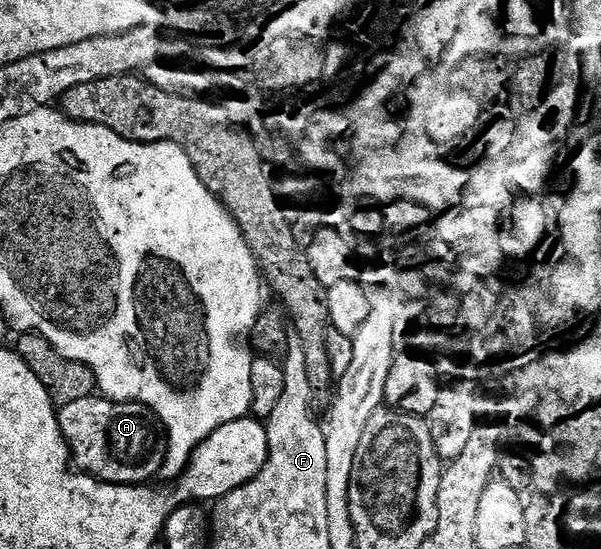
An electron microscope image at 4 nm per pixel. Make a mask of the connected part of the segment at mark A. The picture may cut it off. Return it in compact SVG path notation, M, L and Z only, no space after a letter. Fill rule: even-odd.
M92 394L83 397L83 401L71 401L71 405L60 407L57 420L69 443L69 454L78 472L92 475L103 483L126 485L145 485L148 479L156 480L160 476L167 443L163 438L163 428L150 407L141 403L115 403L112 399Z

